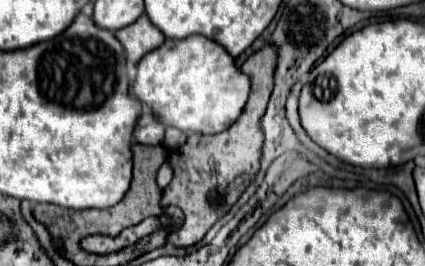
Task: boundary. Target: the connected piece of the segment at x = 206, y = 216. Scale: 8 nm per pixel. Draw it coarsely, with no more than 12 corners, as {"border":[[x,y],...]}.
{"border":[[278,50],[254,52],[242,116],[222,134],[192,134],[170,152],[160,206],[194,246],[230,212],[260,170],[262,114]]}

